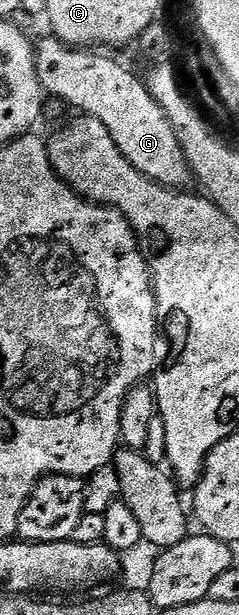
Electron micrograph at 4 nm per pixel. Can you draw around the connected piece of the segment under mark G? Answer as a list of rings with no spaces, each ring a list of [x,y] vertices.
[[[48,35],[44,42],[35,46],[38,79],[45,94],[61,97],[76,111],[83,111],[89,117],[97,117],[110,131],[110,139],[118,143],[118,151],[130,159],[132,166],[151,181],[167,185],[170,189],[180,189],[194,174],[166,119],[166,111],[152,98],[147,84],[140,81],[120,61],[103,57],[103,52],[88,47],[65,45],[54,35]]]

